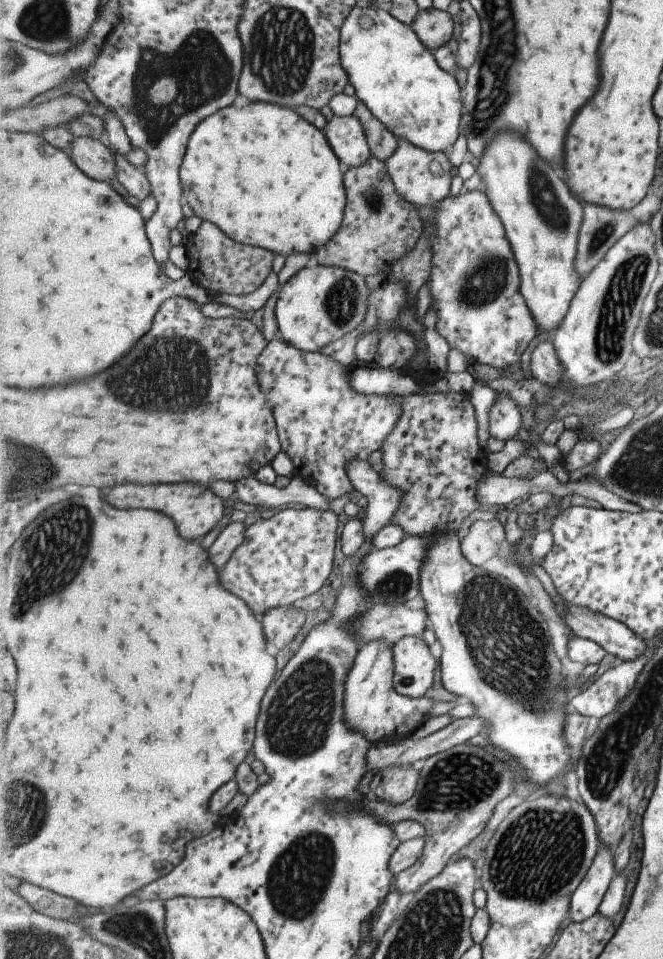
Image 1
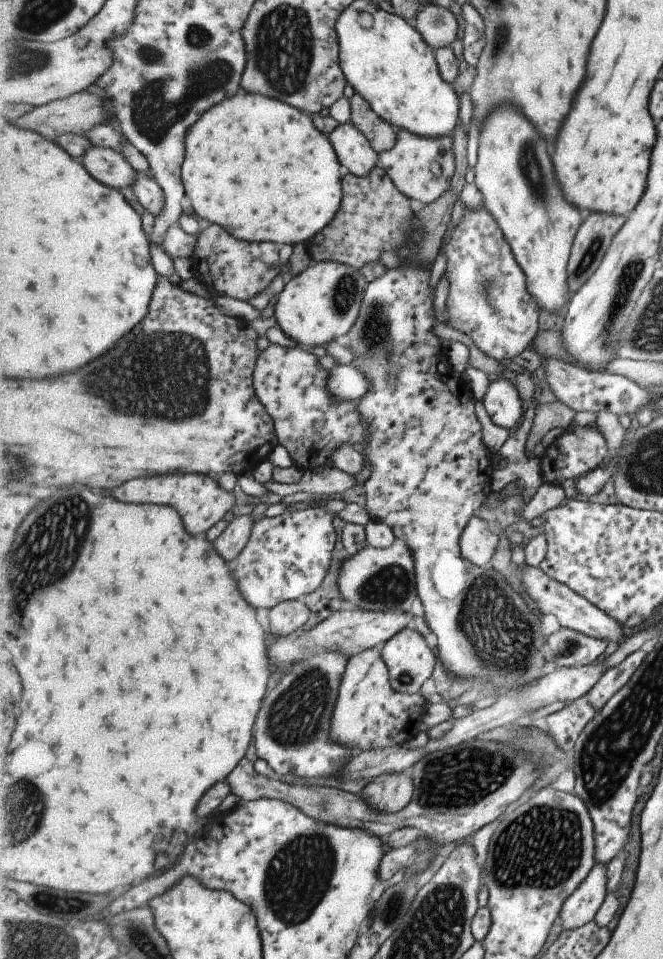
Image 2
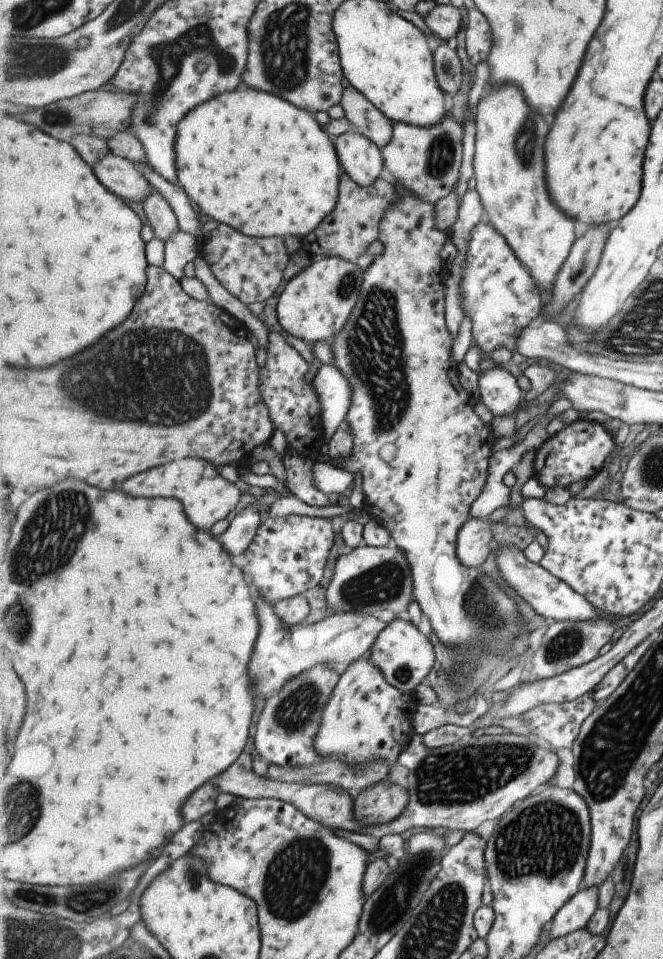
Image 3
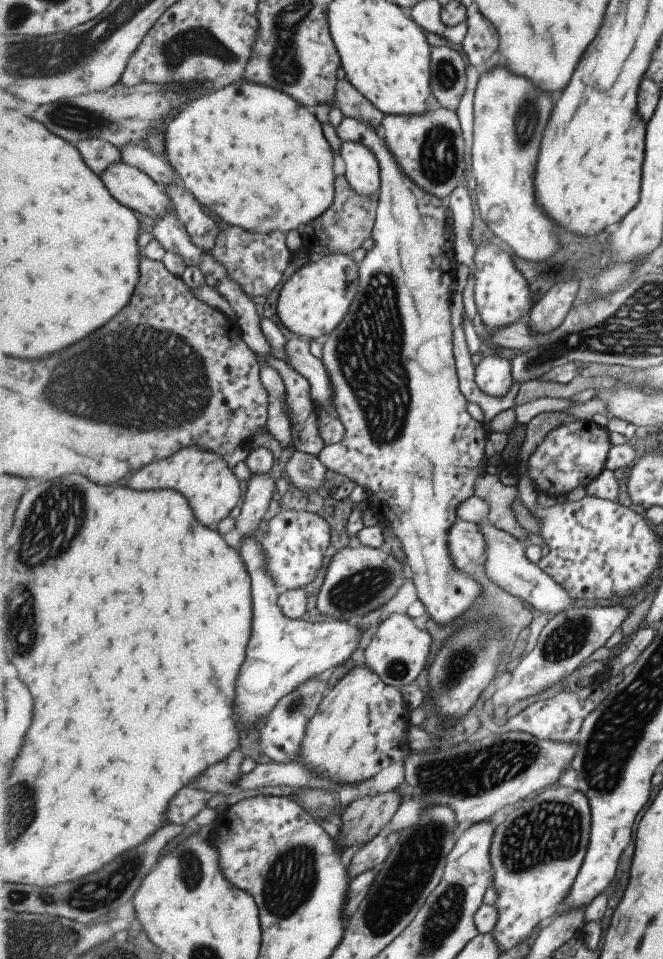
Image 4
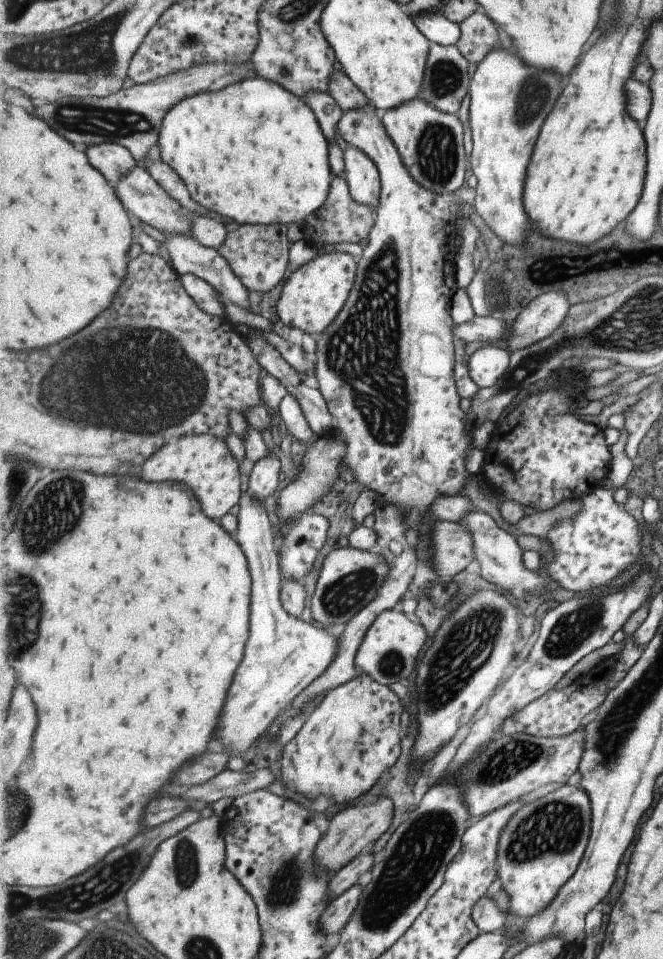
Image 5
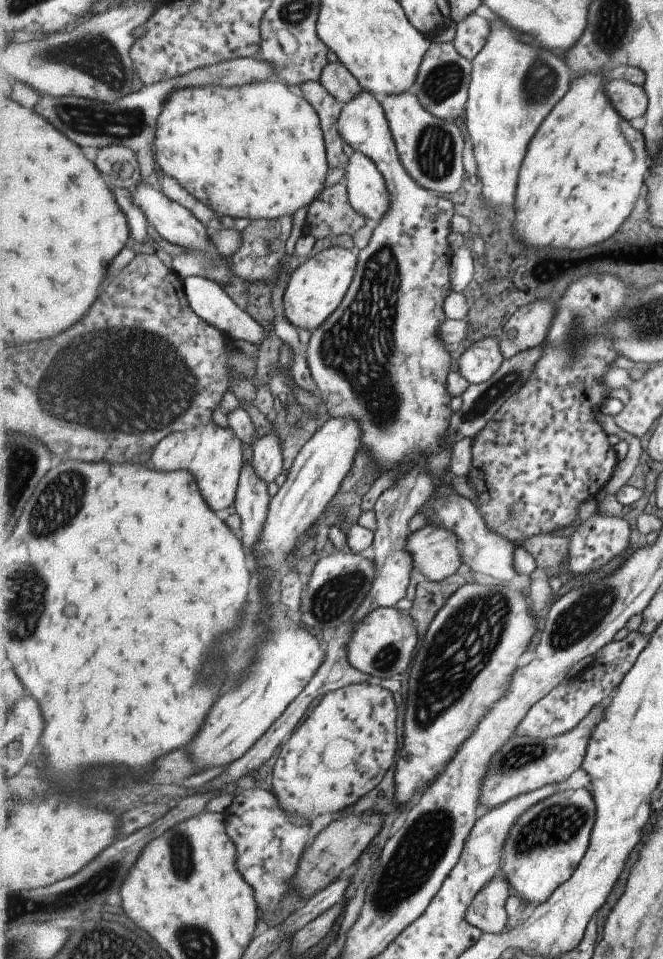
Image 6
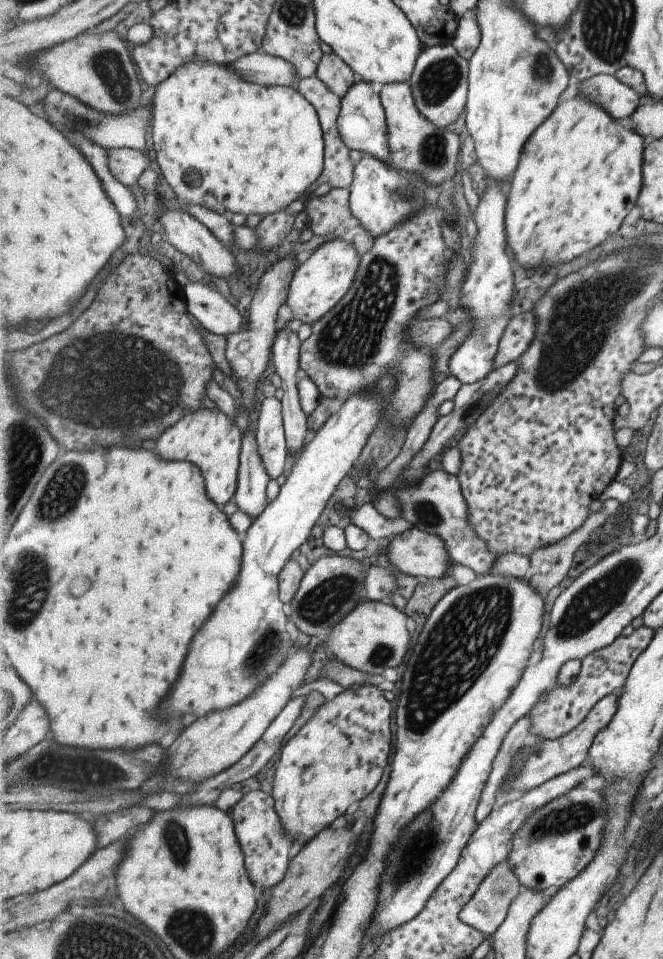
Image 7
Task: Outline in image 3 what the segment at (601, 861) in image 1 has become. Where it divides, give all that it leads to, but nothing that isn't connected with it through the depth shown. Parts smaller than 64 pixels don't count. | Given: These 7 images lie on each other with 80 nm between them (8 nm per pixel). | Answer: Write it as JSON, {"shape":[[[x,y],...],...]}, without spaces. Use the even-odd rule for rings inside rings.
{"shape":[[[599,887],[582,888],[568,905],[553,918],[550,924],[549,938],[559,939],[585,929],[591,918],[598,912]]]}

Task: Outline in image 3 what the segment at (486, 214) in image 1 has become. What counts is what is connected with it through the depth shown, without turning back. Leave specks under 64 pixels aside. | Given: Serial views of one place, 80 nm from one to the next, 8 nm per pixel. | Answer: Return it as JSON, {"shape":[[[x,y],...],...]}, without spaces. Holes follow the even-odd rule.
{"shape":[[[485,220],[476,227],[468,247],[463,280],[463,307],[472,321],[472,335],[485,353],[504,346],[516,350],[516,338],[527,329],[543,310],[541,290],[530,271],[513,253],[507,240]]]}

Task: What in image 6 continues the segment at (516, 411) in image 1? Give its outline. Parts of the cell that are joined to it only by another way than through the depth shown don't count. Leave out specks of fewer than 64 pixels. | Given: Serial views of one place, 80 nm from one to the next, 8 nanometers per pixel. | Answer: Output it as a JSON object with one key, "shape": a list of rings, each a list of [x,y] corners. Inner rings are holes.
{"shape":[[[486,336],[472,344],[458,361],[458,371],[471,385],[486,383],[504,364],[500,339]]]}

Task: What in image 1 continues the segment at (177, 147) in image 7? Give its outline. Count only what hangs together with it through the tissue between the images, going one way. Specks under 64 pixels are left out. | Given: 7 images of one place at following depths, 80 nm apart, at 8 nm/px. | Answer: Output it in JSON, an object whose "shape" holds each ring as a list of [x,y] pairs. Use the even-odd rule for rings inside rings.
{"shape":[[[249,102],[243,108],[229,106],[229,108],[221,110],[219,114],[213,114],[207,120],[200,122],[196,132],[189,139],[188,153],[185,155],[180,177],[184,186],[184,200],[189,214],[197,215],[203,221],[211,221],[237,242],[273,250],[274,253],[286,257],[295,254],[295,252],[315,253],[319,247],[327,245],[339,233],[344,222],[348,202],[344,183],[345,170],[346,167],[336,155],[336,151],[333,150],[324,131],[319,130],[312,122],[301,117],[301,114],[297,114],[295,108],[284,107],[272,102]]]}

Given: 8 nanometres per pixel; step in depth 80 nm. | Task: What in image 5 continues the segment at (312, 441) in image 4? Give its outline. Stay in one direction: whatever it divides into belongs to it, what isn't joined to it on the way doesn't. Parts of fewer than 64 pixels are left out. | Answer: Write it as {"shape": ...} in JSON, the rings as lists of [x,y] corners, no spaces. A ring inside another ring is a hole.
{"shape":[[[288,393],[283,397],[279,408],[279,414],[283,418],[291,436],[294,436],[297,440],[306,442],[307,448],[314,445],[318,436],[313,436],[313,432],[311,432],[313,430],[306,419],[299,401],[295,398],[295,395]]]}

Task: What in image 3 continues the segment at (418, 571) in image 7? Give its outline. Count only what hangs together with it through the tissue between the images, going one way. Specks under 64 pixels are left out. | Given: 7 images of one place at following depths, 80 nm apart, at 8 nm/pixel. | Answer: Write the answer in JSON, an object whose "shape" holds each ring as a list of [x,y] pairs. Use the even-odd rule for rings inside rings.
{"shape":[[[471,517],[460,529],[457,557],[464,566],[478,569],[489,558],[495,546],[490,522]]]}

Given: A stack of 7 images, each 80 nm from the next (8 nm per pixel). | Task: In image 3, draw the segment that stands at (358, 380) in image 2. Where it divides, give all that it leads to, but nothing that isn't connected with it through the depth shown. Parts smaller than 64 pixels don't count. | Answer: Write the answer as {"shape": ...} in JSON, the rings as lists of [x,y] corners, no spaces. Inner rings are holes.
{"shape":[[[322,364],[312,382],[322,407],[322,438],[327,443],[333,434],[346,425],[352,404],[352,387],[343,372],[333,364]]]}

